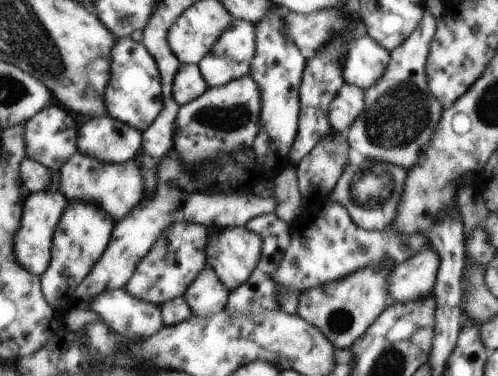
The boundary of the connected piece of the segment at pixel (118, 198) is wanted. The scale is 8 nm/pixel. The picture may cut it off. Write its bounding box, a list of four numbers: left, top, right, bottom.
[55,152,144,223]

